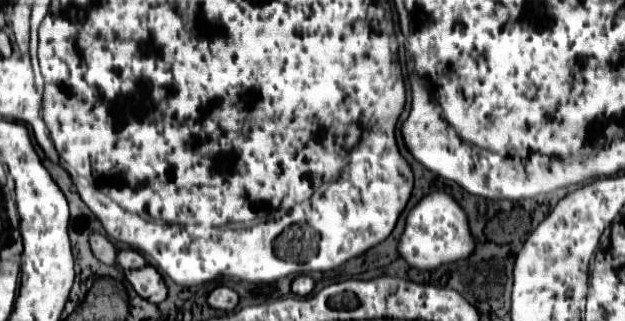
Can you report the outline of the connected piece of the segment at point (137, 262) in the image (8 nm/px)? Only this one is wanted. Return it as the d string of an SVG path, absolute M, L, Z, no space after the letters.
M121 249L117 253L117 263L123 271L131 271L131 269L141 269L141 267L147 267L147 261L141 253L133 251L133 249Z

